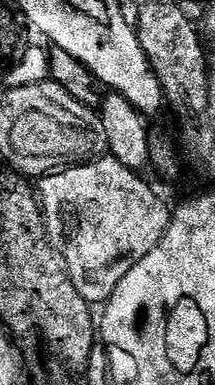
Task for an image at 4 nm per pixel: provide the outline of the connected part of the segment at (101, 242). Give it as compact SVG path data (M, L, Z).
M99 158L88 164L76 164L72 168L64 168L41 177L40 203L42 219L46 222L46 235L51 244L58 249L66 264L68 274L80 294L91 306L105 305L110 295L120 286L124 274L132 270L158 243L170 225L172 208L169 208L156 193L150 189L146 180L141 180L135 169L124 166L113 158Z

